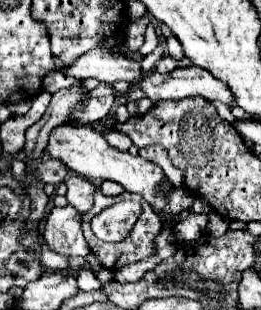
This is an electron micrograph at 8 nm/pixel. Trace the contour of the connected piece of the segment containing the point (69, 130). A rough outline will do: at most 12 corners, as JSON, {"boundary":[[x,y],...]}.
{"boundary":[[58,125],[46,153],[84,177],[110,179],[176,219],[194,197],[160,195],[162,169],[110,147],[90,125]]}

